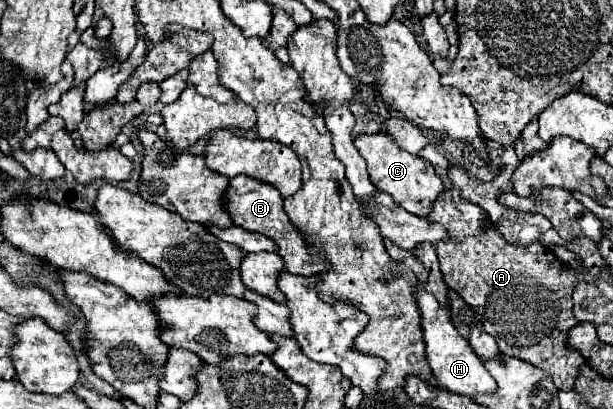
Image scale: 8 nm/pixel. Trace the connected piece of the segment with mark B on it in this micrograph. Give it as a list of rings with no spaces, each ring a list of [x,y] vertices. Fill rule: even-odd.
[[[243,175],[233,177],[229,181],[229,189],[225,193],[225,205],[233,213],[235,225],[239,225],[239,227],[243,227],[247,231],[263,233],[263,235],[271,237],[277,243],[277,247],[279,247],[277,253],[283,257],[285,269],[291,271],[293,275],[313,277],[313,275],[327,273],[331,269],[331,265],[329,265],[329,261],[325,259],[323,253],[311,255],[311,251],[307,247],[307,241],[305,241],[305,235],[299,229],[295,229],[295,225],[287,217],[285,209],[283,209],[283,195],[273,185],[267,185],[263,181],[243,177]]]

